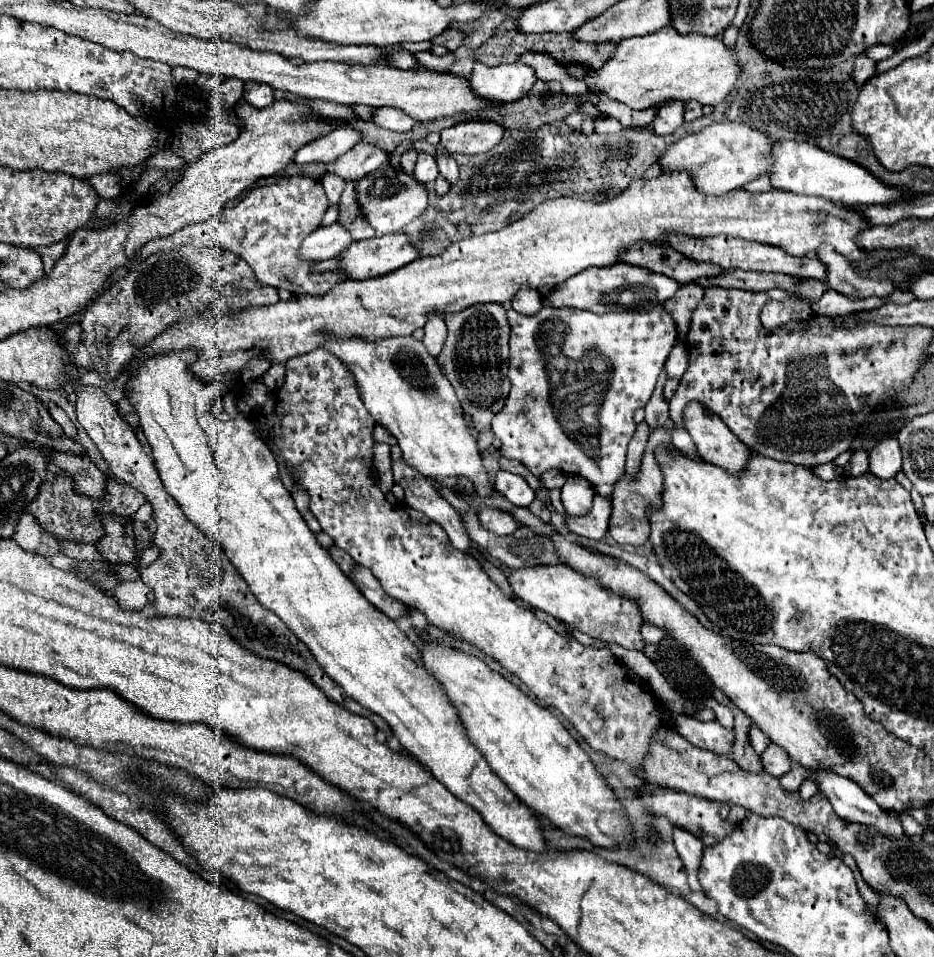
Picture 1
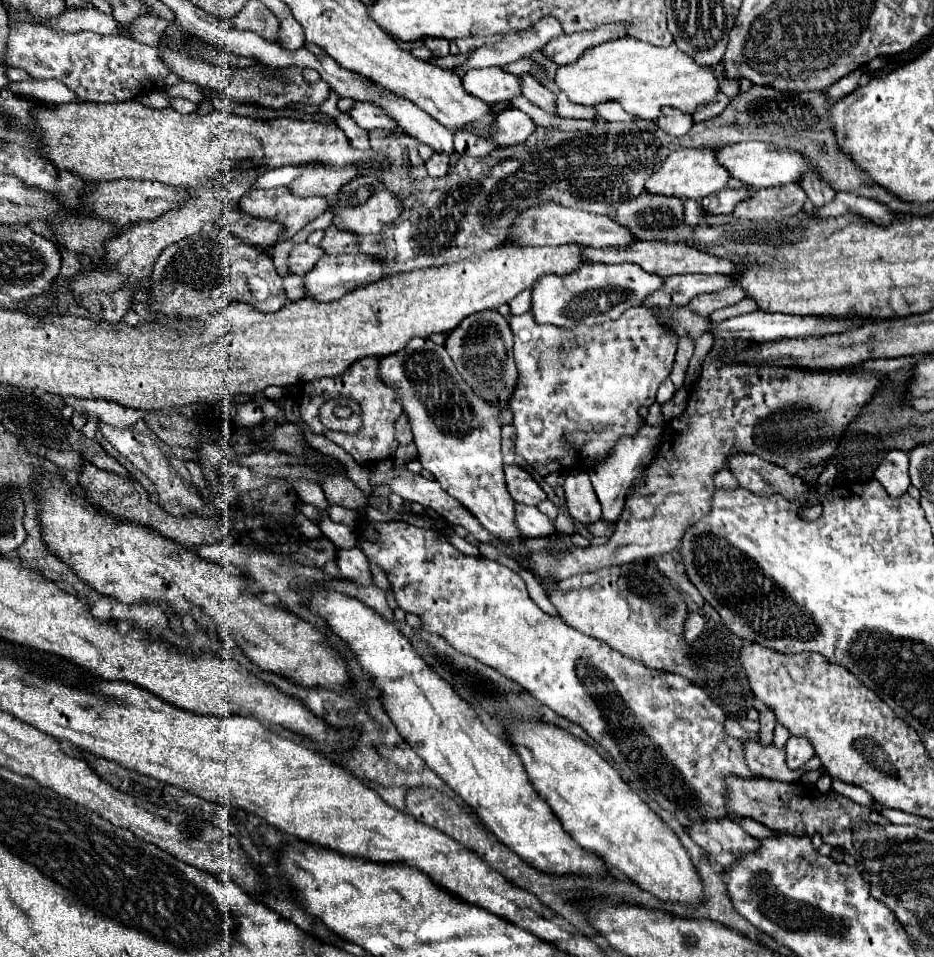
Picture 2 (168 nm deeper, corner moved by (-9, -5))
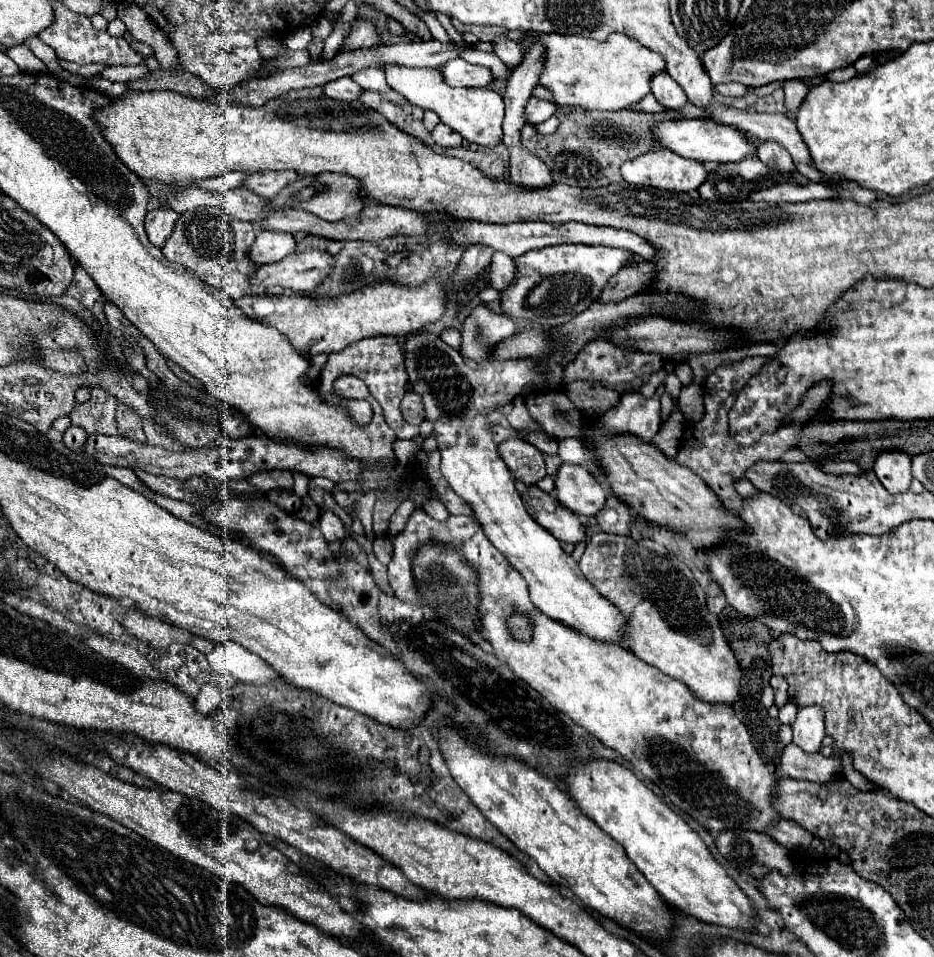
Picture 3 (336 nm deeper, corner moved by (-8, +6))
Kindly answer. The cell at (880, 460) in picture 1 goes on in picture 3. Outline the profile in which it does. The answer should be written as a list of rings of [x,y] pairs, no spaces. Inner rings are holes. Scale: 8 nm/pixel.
[[[883,451],[873,467],[877,479],[889,493],[905,493],[911,485],[911,457],[899,451]]]

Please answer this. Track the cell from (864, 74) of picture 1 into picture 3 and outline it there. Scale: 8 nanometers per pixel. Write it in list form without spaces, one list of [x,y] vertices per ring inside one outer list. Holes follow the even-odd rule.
[[[787,81],[783,89],[785,89],[785,105],[789,105],[791,111],[797,111],[805,101],[807,93],[811,91],[811,85],[805,85],[803,81]]]

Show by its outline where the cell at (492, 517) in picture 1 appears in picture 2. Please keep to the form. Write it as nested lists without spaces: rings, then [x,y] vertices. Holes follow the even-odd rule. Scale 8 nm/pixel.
[[[516,504],[516,524],[526,538],[548,538],[556,534],[554,522],[536,506]]]

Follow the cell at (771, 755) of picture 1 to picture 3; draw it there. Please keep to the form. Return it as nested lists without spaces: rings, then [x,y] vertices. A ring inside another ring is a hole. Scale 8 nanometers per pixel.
[[[817,707],[799,709],[797,719],[793,723],[793,743],[799,745],[805,753],[815,753],[819,751],[823,737],[825,737],[825,725],[821,709]]]

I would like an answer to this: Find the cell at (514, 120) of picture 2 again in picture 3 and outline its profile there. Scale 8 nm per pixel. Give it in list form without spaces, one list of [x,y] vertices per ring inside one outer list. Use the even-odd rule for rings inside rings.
[[[531,97],[529,103],[527,103],[527,107],[525,107],[523,117],[525,117],[527,123],[543,123],[543,121],[547,121],[555,111],[557,111],[557,105],[555,105],[553,101],[541,101],[541,99],[537,99],[537,97]]]

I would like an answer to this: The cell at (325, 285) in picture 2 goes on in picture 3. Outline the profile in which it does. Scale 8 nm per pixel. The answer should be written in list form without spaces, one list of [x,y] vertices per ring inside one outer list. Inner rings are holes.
[[[309,249],[293,253],[277,263],[267,263],[257,269],[251,283],[255,289],[267,289],[271,285],[281,285],[293,293],[311,293],[319,283],[323,283],[333,273],[333,255]]]

